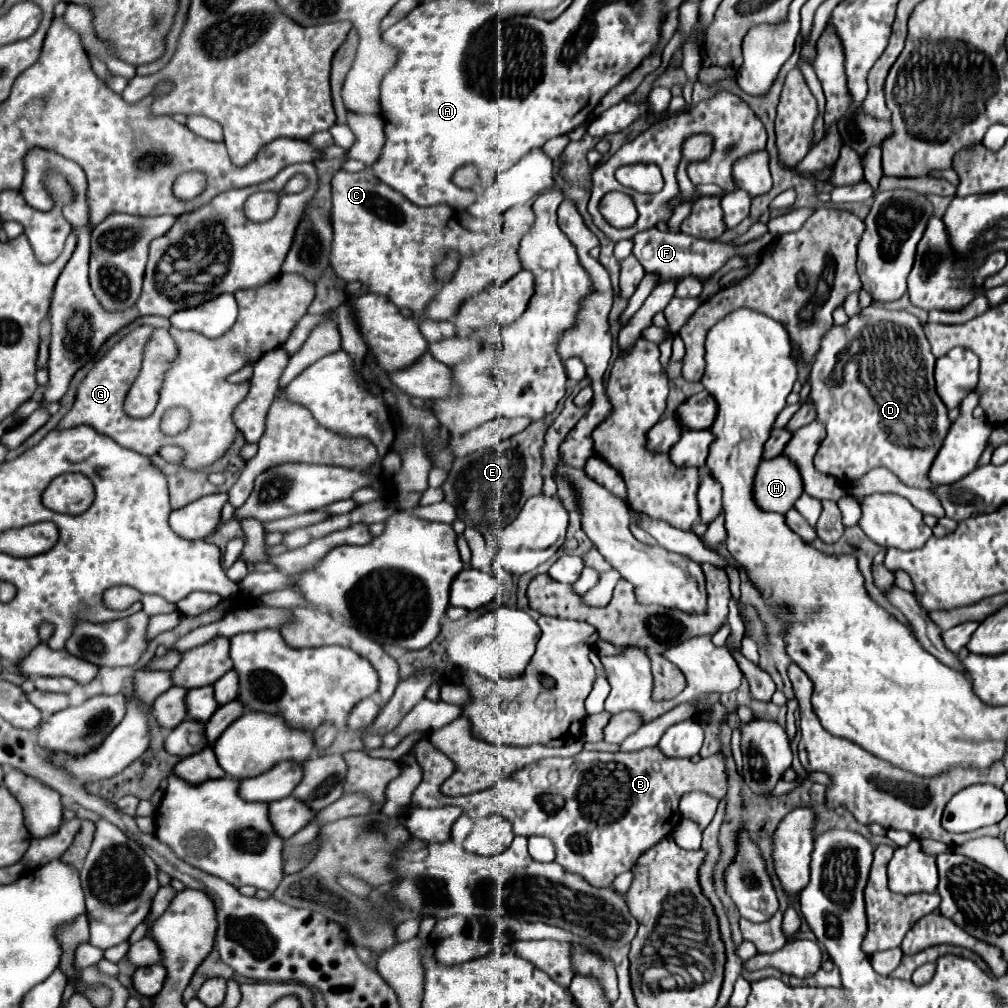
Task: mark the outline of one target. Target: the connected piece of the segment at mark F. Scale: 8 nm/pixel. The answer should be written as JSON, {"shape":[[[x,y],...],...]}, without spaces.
{"shape":[[[647,229],[640,235],[636,235],[634,241],[634,257],[642,263],[646,273],[656,273],[658,281],[680,281],[684,277],[696,277],[698,281],[706,283],[718,269],[722,269],[730,257],[748,257],[748,255],[758,255],[774,237],[770,233],[764,233],[762,237],[748,241],[744,245],[732,245],[732,243],[722,243],[722,241],[708,241],[708,239],[698,239],[690,237],[684,233],[668,233],[668,231],[658,231],[658,229]]]}

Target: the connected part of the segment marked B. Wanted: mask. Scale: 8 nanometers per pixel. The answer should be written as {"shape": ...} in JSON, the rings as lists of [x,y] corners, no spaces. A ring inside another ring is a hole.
{"shape":[[[426,739],[418,741],[414,751],[424,769],[424,779],[412,793],[412,805],[458,805],[468,815],[460,815],[460,819],[452,825],[452,837],[450,835],[448,840],[451,847],[464,849],[464,841],[470,833],[474,833],[478,819],[488,815],[504,815],[506,818],[502,816],[502,819],[512,821],[514,833],[518,835],[550,837],[556,845],[556,863],[560,863],[566,871],[584,875],[584,879],[588,879],[588,883],[594,887],[610,887],[620,873],[630,871],[636,865],[638,857],[646,849],[668,835],[670,811],[672,829],[676,827],[680,821],[678,803],[684,793],[700,789],[716,799],[722,799],[728,791],[726,757],[722,753],[694,763],[690,759],[666,757],[658,747],[646,747],[634,753],[582,751],[572,759],[542,759],[514,771],[510,777],[496,781],[484,791],[448,797],[440,793],[437,778],[448,778],[454,772],[455,764]],[[562,771],[570,775],[568,785],[554,785],[556,773]]]}

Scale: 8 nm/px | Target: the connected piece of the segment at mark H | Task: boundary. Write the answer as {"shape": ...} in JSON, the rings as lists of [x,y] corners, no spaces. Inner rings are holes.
{"shape":[[[784,453],[762,461],[754,481],[756,503],[766,511],[786,513],[804,493],[804,483],[798,465]]]}

